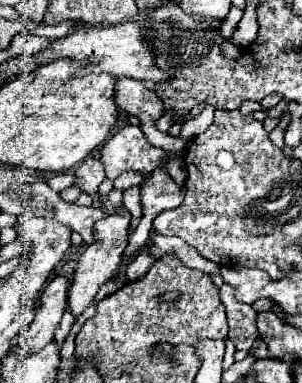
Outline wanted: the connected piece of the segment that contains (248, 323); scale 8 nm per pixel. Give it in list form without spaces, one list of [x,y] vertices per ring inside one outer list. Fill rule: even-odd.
[[[220,287],[220,295],[228,297],[228,301],[224,301],[228,311],[228,323],[230,323],[228,335],[232,337],[236,349],[248,351],[258,337],[258,327],[256,327],[258,313],[252,309],[252,305],[234,299],[234,287]]]

